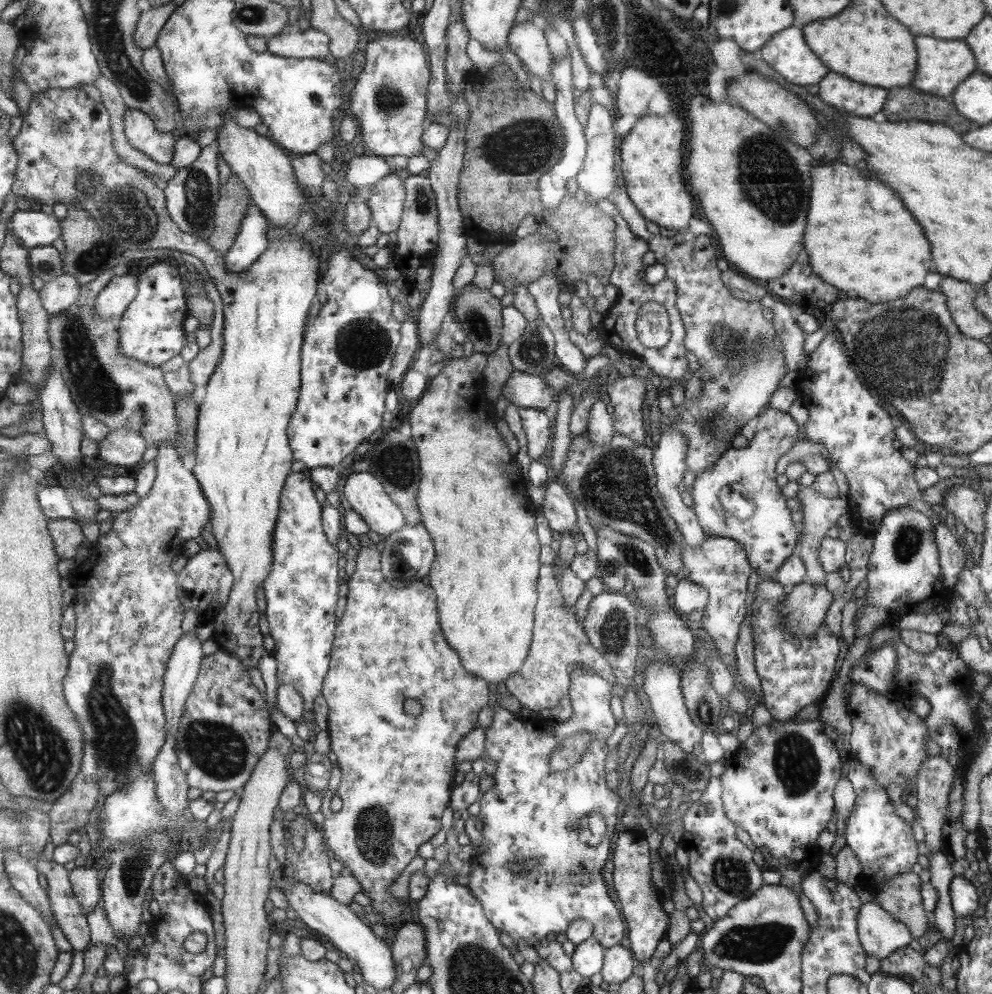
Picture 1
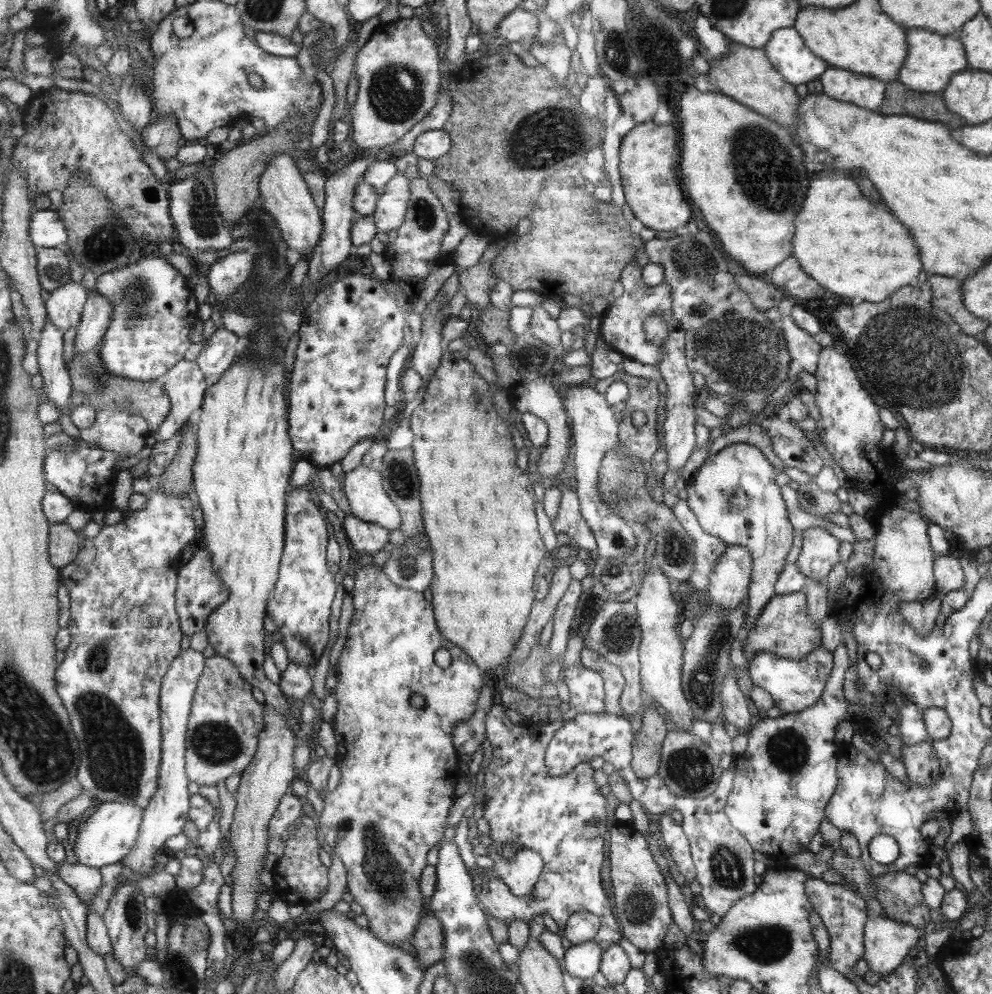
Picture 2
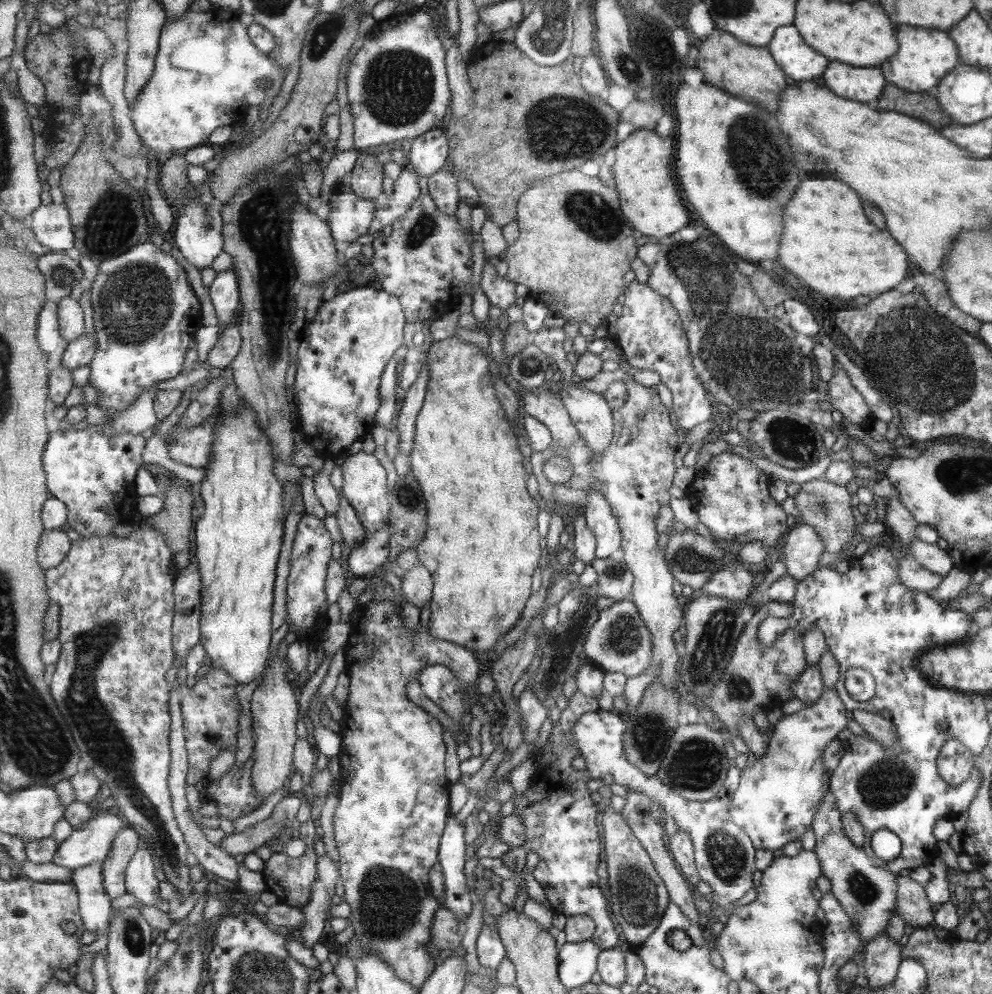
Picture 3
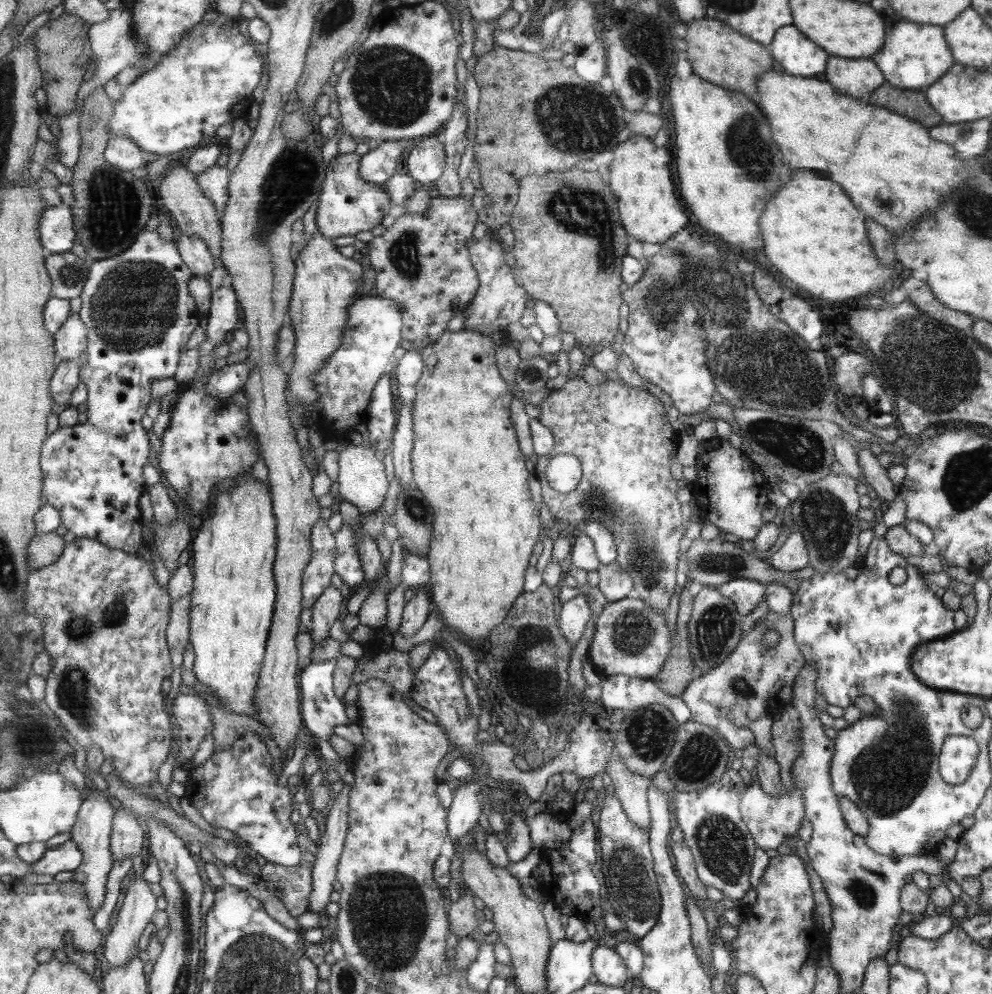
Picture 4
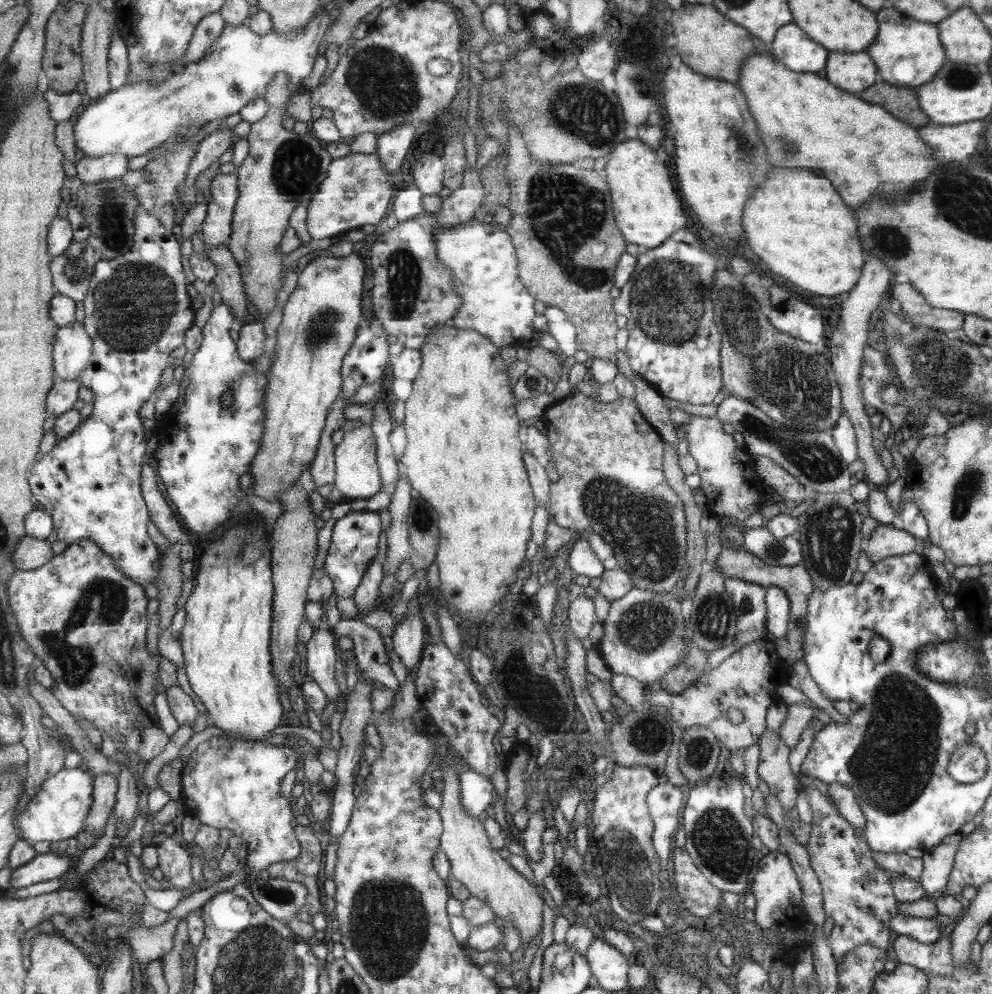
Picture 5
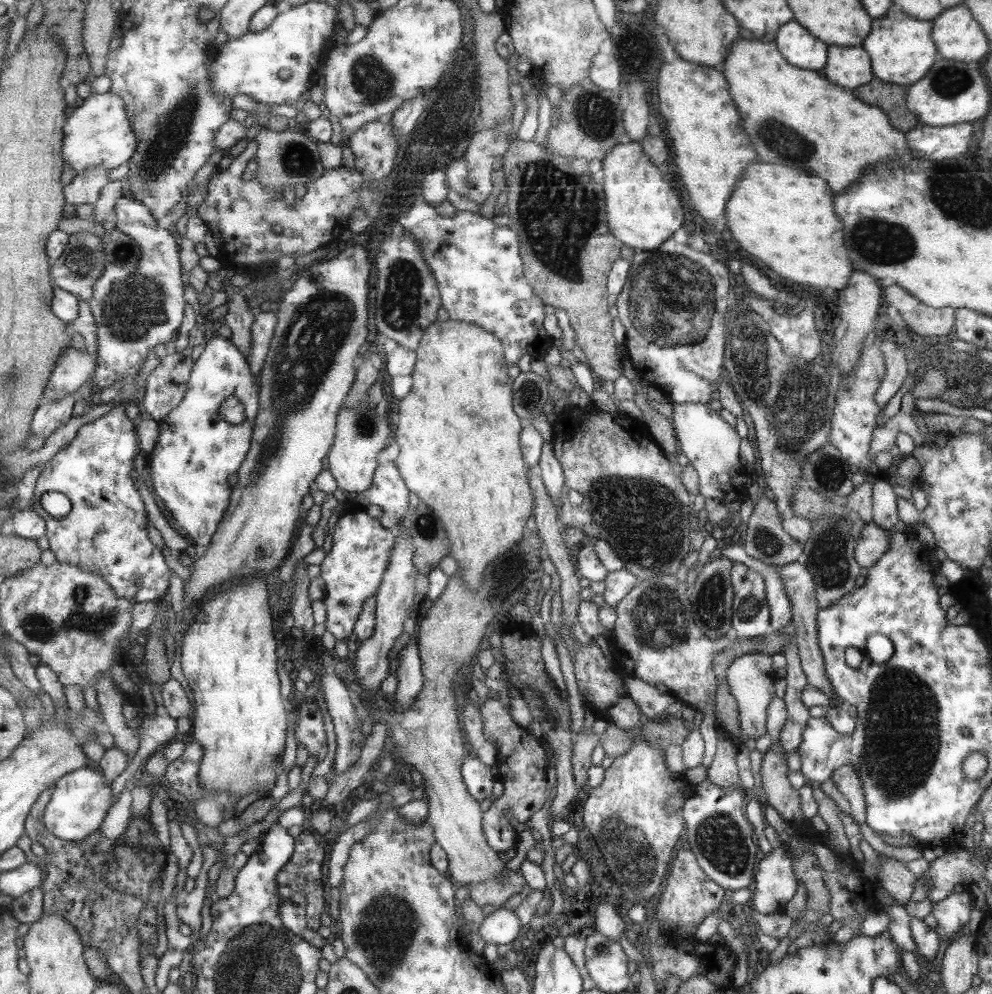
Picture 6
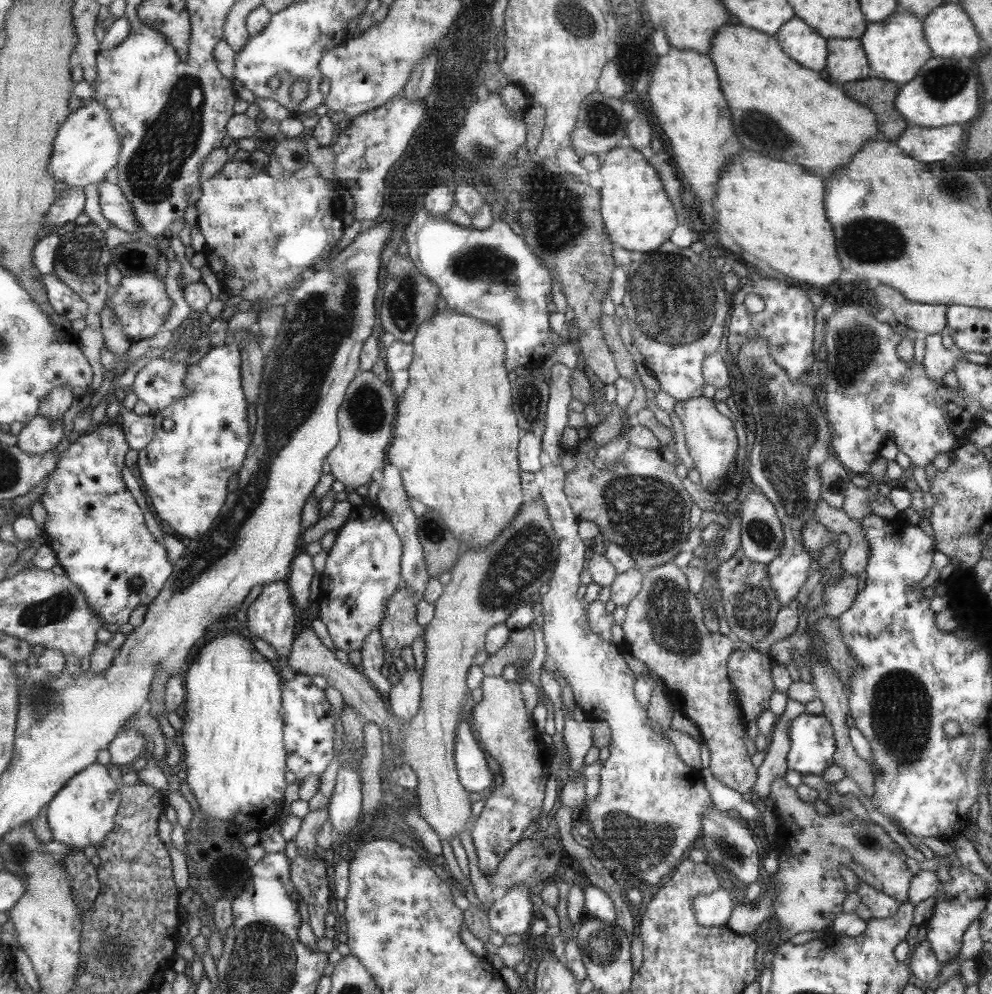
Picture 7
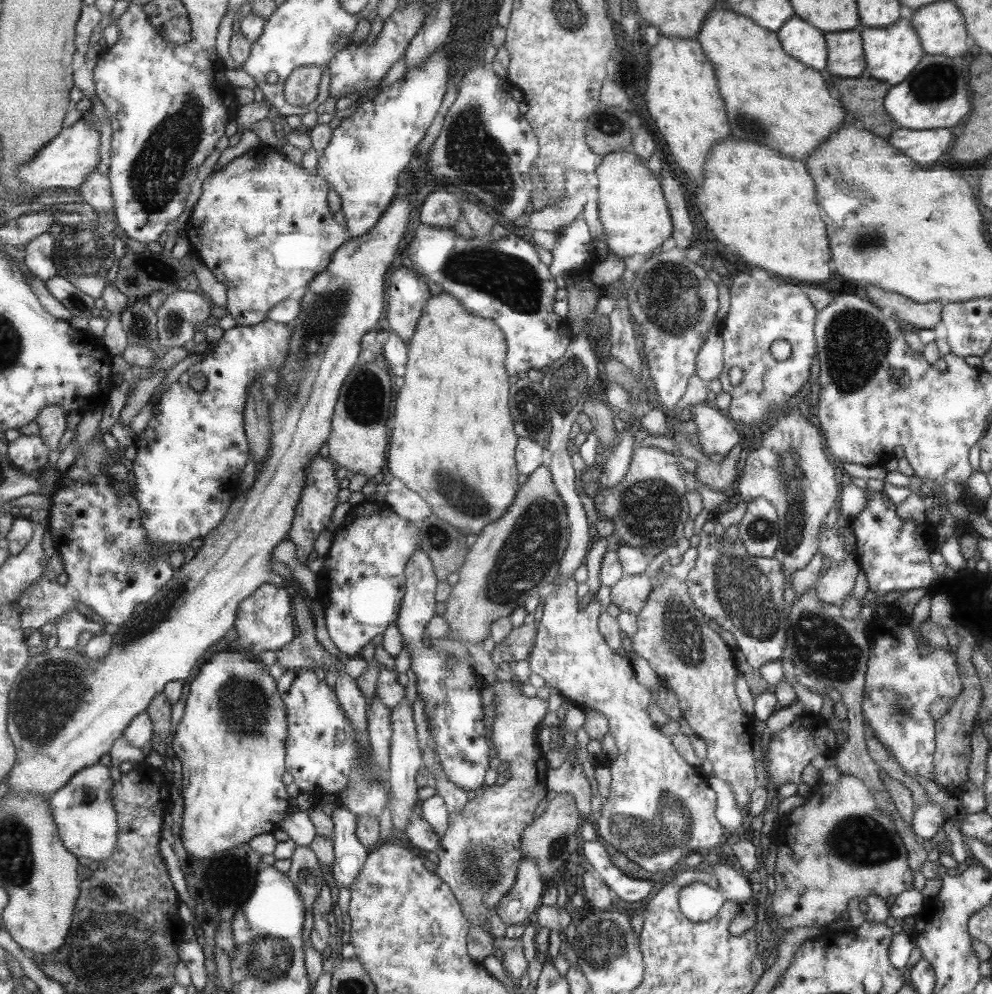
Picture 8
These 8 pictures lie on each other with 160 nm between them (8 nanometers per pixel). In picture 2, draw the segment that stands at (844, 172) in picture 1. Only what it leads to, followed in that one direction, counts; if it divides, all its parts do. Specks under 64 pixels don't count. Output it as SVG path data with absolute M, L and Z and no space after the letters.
M819 178L809 184L809 196L801 212L797 212L793 258L821 288L845 298L859 296L875 304L888 299L891 292L909 284L921 272L919 256L907 230L883 204L869 204L857 184L847 178Z

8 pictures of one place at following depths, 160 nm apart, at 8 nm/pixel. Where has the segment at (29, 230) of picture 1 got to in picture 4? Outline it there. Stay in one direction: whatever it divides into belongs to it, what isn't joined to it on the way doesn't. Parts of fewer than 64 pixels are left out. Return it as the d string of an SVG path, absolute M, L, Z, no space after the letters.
M61 203L47 209L41 217L40 232L41 242L52 254L69 252L78 238L72 208Z

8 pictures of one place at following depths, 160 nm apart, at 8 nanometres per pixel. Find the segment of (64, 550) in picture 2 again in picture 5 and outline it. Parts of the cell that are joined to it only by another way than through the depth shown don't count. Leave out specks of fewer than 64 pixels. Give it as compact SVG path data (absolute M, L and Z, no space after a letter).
M25 535L16 546L14 564L17 570L35 570L47 564L53 558L49 542L37 537Z

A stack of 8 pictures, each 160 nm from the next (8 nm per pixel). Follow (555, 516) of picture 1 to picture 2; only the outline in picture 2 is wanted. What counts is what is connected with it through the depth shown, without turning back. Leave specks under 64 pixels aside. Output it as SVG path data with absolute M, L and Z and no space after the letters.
M567 489L562 491L559 510L555 520L551 520L551 526L555 533L566 534L576 549L586 550L593 557L596 539L585 519L579 516L580 504L577 504L575 493Z

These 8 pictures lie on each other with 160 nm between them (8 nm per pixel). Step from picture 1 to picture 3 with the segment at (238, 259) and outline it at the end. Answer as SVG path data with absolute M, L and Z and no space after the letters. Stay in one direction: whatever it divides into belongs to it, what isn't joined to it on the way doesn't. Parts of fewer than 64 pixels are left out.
M231 268L230 271L217 273L209 288L211 301L216 309L218 322L220 322L219 325L224 329L232 326L235 312L241 302L239 279L234 268Z

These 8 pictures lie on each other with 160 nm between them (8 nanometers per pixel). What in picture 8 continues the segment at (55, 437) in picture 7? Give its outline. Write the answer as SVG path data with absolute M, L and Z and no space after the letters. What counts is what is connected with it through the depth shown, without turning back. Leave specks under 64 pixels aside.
M41 434L21 436L9 443L9 460L21 471L36 474L49 462L49 449Z

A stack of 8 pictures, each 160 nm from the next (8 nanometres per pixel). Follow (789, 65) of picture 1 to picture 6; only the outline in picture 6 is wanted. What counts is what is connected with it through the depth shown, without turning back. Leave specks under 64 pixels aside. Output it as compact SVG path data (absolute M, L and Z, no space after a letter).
M789 22L779 28L773 40L781 56L789 64L809 71L823 68L827 62L828 46L813 38L803 26L797 22Z

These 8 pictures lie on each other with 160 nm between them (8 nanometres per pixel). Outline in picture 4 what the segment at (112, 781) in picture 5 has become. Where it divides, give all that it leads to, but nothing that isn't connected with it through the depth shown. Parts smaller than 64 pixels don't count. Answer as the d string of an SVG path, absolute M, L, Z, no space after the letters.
M95 791L87 796L84 800L80 815L78 816L76 827L73 828L72 840L80 845L80 852L84 853L83 862L75 871L75 880L85 885L89 902L93 912L96 913L103 900L105 900L105 892L107 892L107 876L113 870L113 862L115 862L112 853L112 836L114 829L114 814L116 813L111 800L107 798L104 791Z

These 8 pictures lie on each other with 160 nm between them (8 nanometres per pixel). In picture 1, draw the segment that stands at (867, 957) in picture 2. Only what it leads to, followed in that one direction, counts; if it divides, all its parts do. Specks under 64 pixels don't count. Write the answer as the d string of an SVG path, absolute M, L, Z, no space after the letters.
M873 901L862 903L856 931L864 951L879 961L908 946L912 939L905 924L894 920Z

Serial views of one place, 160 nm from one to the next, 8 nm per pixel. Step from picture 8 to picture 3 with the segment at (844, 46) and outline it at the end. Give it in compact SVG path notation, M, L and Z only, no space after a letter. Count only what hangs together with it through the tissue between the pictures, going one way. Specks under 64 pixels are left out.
M841 61L829 62L822 77L824 86L838 97L872 105L880 98L887 83L880 67L853 68Z

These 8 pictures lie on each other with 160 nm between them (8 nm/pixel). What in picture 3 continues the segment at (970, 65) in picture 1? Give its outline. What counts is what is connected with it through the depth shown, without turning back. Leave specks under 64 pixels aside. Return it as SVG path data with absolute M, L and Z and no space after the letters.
M907 26L897 30L897 40L901 40L901 48L897 48L895 52L897 56L893 56L893 60L885 60L887 64L883 62L879 66L884 79L897 88L913 93L931 93L932 88L959 64L956 46L951 38L947 38L945 32Z

